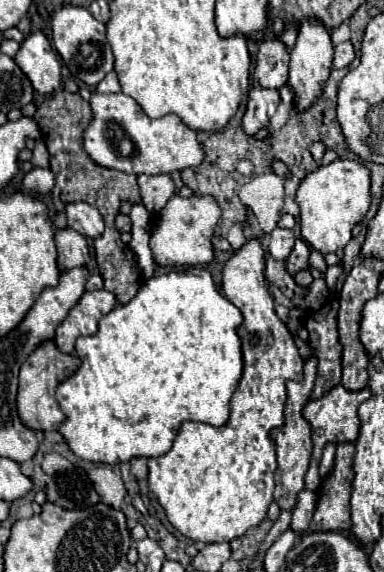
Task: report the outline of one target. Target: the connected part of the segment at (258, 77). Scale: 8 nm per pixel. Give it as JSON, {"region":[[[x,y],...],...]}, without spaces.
{"region":[[[266,40],[260,44],[258,62],[254,68],[254,80],[262,88],[278,90],[288,82],[288,62],[290,52],[280,40]]]}

